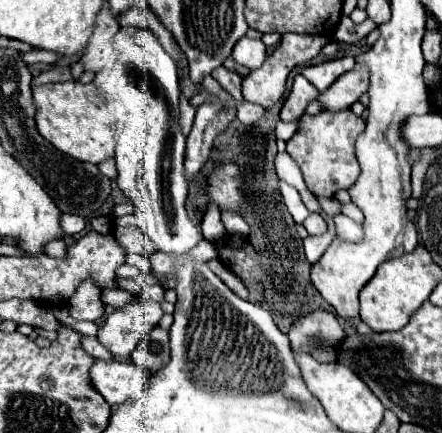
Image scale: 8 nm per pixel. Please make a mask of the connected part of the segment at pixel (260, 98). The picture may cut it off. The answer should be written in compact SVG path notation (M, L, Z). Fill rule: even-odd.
M287 33L281 39L281 45L265 59L265 63L259 69L253 69L247 77L243 77L243 97L249 103L257 103L261 107L273 107L285 93L285 85L287 85L287 75L291 73L291 69L295 65L307 63L311 61L321 47L327 43L327 37L319 37L319 35L297 35L297 33Z

